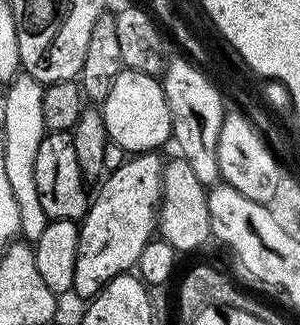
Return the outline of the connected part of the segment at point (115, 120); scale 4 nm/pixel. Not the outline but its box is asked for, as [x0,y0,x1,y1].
[101,71,171,153]

